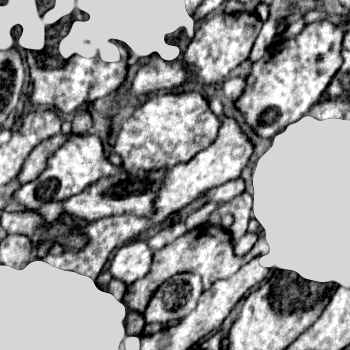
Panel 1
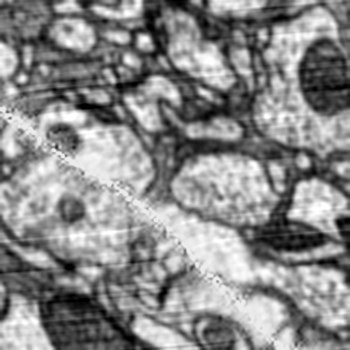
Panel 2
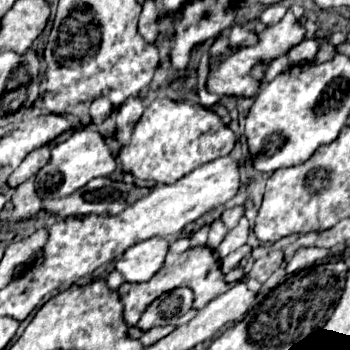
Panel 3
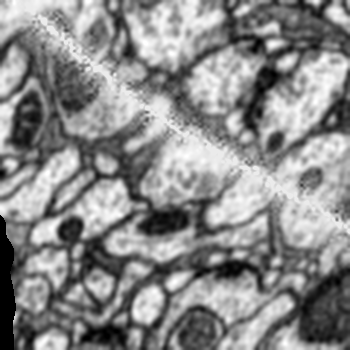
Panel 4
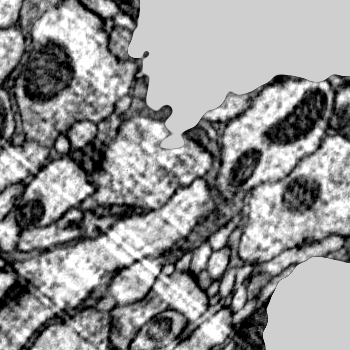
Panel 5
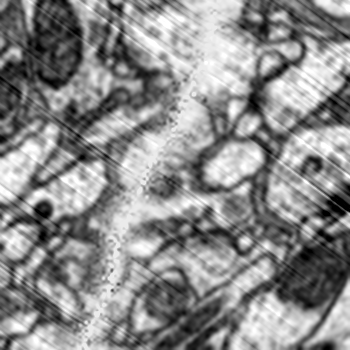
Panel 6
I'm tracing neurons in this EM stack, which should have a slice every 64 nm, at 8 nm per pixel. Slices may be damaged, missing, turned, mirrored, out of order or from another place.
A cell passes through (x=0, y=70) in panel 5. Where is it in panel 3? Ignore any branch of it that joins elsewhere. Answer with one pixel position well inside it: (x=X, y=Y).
(x=20, y=27)

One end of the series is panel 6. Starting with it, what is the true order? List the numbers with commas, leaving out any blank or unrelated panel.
6, 4, 1, 2, 3, 5

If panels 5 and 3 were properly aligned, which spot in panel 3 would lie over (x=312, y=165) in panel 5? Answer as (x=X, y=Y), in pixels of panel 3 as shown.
(x=331, y=154)

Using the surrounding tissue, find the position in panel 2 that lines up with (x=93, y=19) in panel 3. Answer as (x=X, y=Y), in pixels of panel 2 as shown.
(x=312, y=67)

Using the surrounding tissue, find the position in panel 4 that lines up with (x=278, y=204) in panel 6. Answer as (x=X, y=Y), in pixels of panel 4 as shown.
(x=305, y=225)

